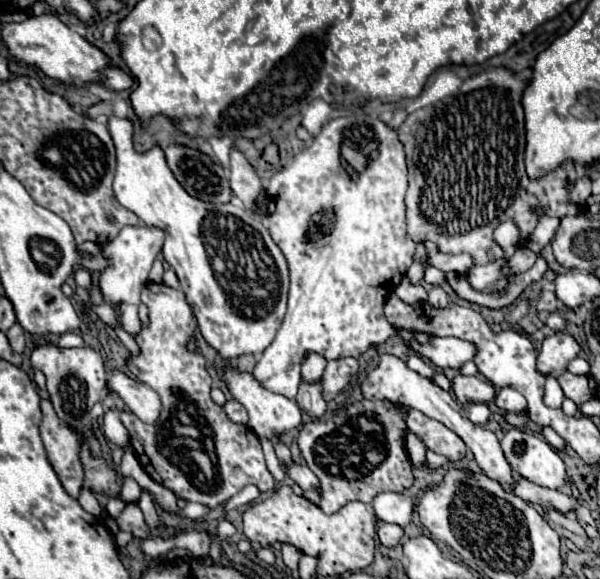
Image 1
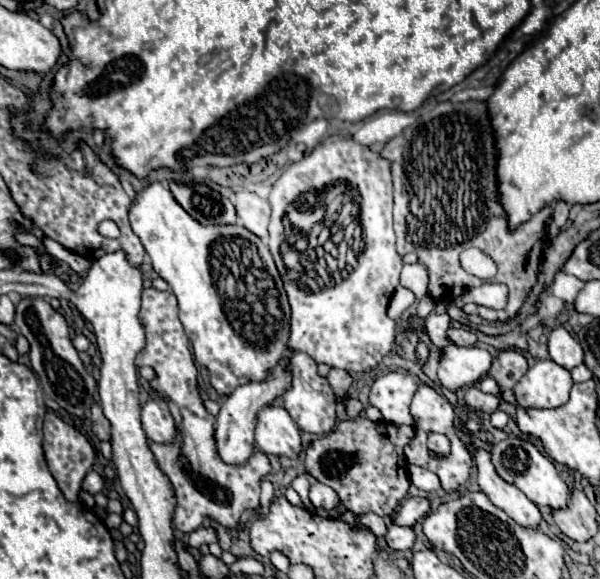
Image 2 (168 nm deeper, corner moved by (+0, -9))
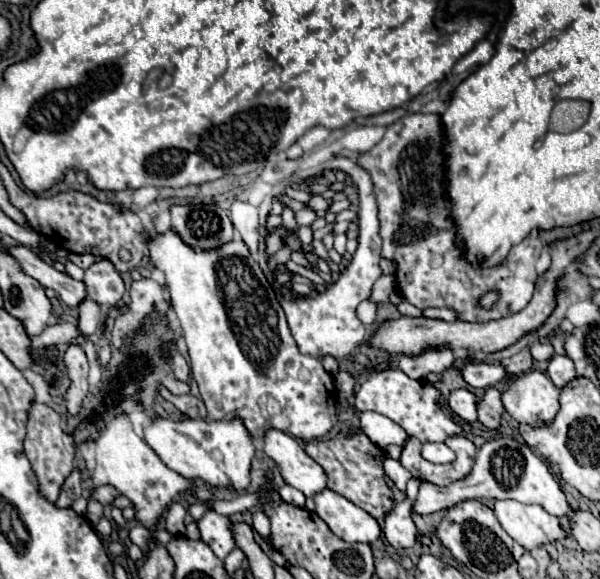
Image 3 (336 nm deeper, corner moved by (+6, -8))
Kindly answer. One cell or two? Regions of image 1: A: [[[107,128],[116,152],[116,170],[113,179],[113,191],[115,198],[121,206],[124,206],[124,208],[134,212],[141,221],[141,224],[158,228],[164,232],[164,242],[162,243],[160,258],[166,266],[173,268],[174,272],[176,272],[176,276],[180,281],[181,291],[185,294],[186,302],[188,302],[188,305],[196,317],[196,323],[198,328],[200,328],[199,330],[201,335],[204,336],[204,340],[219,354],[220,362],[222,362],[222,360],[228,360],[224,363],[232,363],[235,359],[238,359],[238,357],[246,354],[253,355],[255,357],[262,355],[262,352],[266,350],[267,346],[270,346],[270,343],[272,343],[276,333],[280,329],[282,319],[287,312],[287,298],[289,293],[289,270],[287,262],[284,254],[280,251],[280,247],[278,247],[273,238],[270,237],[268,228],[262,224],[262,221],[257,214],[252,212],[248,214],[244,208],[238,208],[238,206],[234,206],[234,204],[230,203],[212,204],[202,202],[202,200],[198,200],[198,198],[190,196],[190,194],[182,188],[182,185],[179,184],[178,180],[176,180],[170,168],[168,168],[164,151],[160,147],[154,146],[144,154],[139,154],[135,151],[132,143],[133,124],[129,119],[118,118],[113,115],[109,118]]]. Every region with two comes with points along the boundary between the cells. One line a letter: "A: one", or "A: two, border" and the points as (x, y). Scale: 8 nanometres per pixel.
A: one

